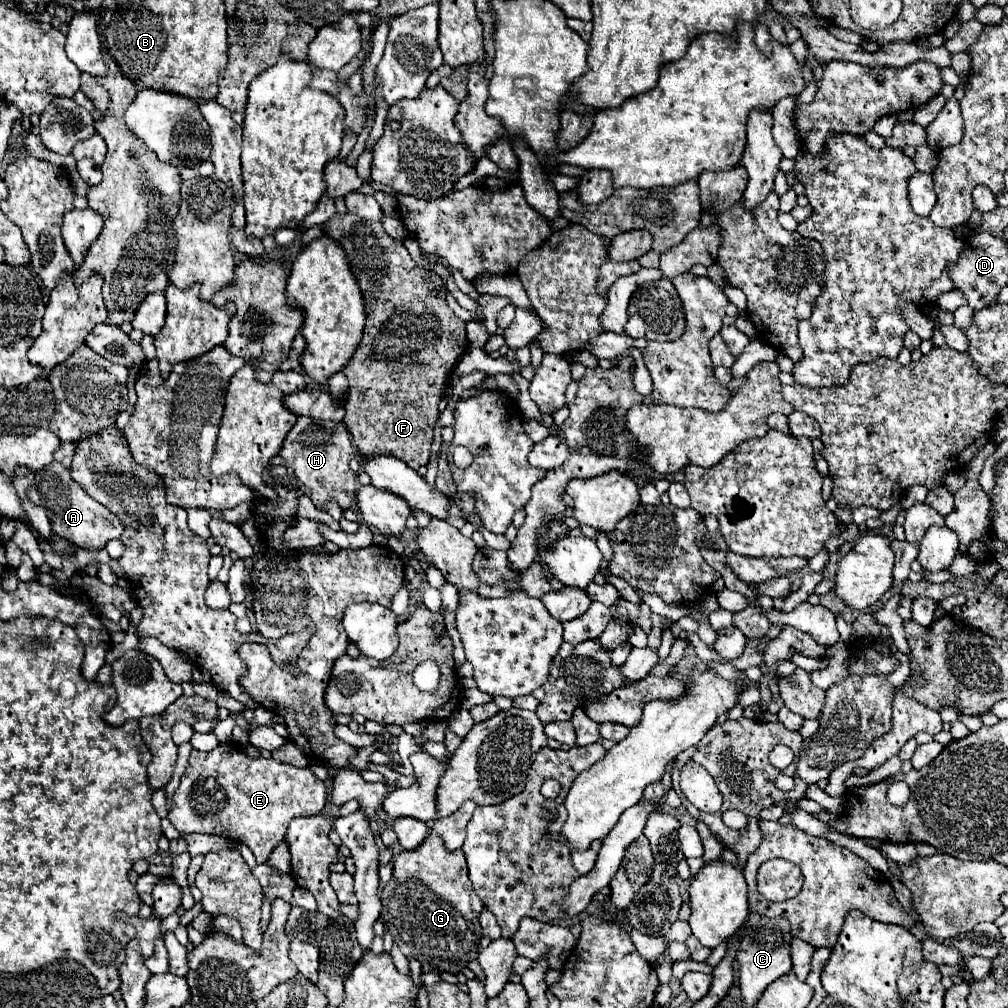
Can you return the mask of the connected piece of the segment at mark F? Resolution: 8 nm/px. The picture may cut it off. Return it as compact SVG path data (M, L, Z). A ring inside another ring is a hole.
M334 214L328 220L326 234L340 242L346 250L350 266L360 282L360 290L366 306L366 328L360 346L356 348L352 360L342 370L350 382L346 408L346 426L352 434L352 440L358 452L364 458L376 458L380 454L392 454L406 462L410 468L418 470L428 464L430 444L434 434L434 422L438 418L438 404L442 394L450 384L450 374L456 368L458 360L466 352L466 328L464 320L454 316L444 298L442 280L420 268L408 254L402 242L396 242L390 234L384 232L382 224L366 224L358 216ZM438 288L440 294L432 294L430 290Z

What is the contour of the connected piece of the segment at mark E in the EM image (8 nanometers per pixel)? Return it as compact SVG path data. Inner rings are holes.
M226 742L210 752L198 752L198 750L190 752L190 762L180 780L178 790L174 792L174 804L172 810L168 812L168 820L176 826L180 834L192 834L192 832L218 834L234 842L242 842L254 852L256 862L266 862L268 854L278 846L278 842L286 838L290 820L296 816L322 812L326 800L328 800L328 790L312 774L310 768L296 768L290 764L276 762L274 758L262 758L262 756L250 758L246 756L242 746L234 742Z

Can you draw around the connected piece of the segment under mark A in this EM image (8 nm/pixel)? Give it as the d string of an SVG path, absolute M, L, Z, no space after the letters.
M52 462L40 472L36 472L36 490L40 494L40 504L48 512L52 532L70 540L72 544L94 550L94 548L104 548L108 540L122 536L124 526L120 524L120 520L112 516L112 512L108 512L100 502L90 498L86 490L72 480L70 470L64 464Z

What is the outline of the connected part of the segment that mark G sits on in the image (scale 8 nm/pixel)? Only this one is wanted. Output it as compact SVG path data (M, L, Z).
M430 830L414 850L404 850L394 860L394 876L382 890L382 918L406 958L430 962L444 972L458 974L478 956L482 928L478 916L484 904L468 878L462 850L450 852L444 840Z

